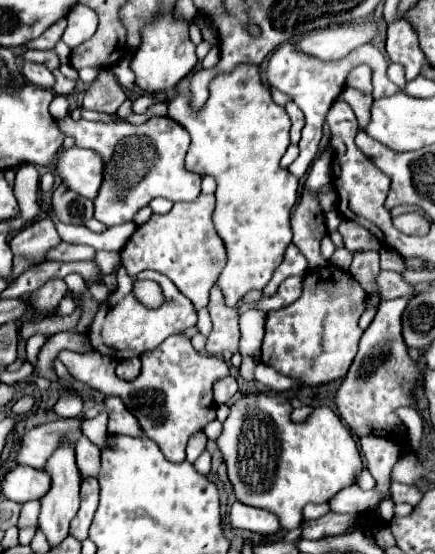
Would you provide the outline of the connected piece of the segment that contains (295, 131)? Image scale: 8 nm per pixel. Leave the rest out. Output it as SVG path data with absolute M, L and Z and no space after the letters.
M288 102L284 108L286 108L286 112L288 112L288 116L290 116L292 123L290 129L290 141L292 144L298 144L300 132L302 132L302 128L304 128L304 114L300 112L300 108L296 108L294 102Z

